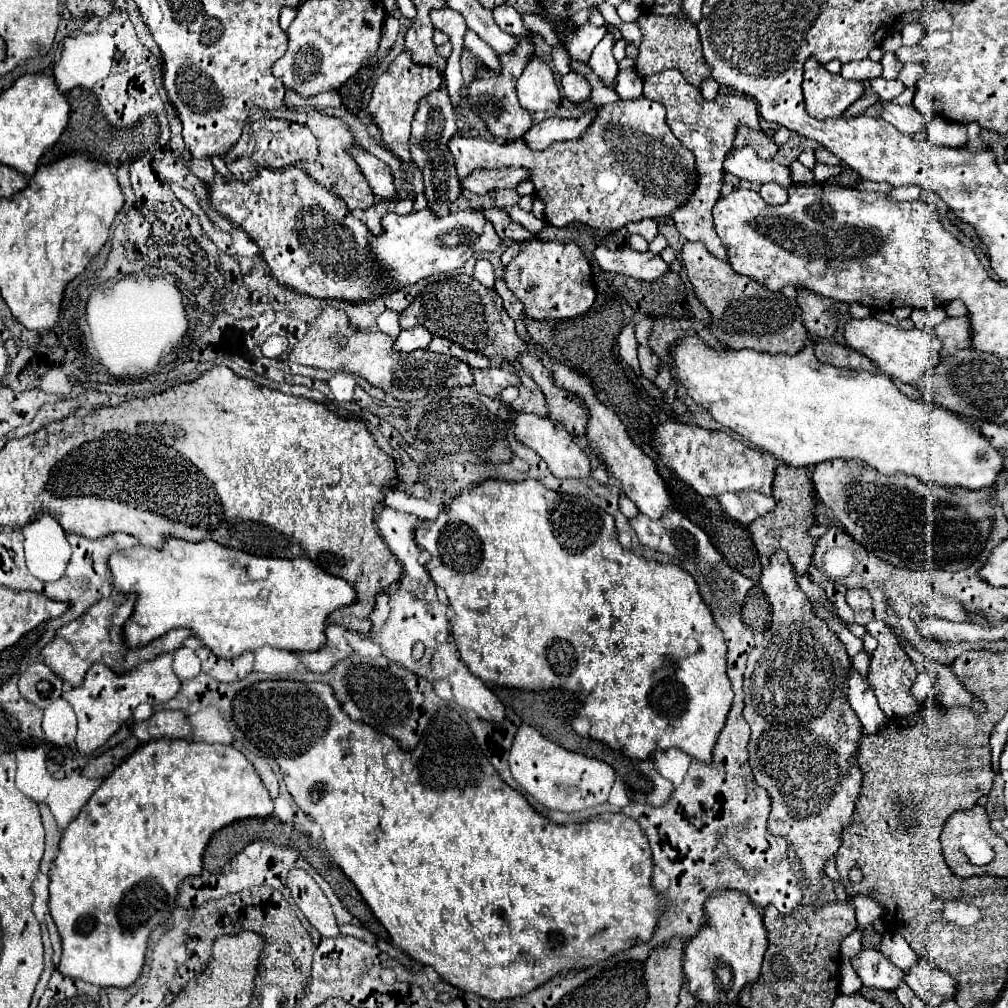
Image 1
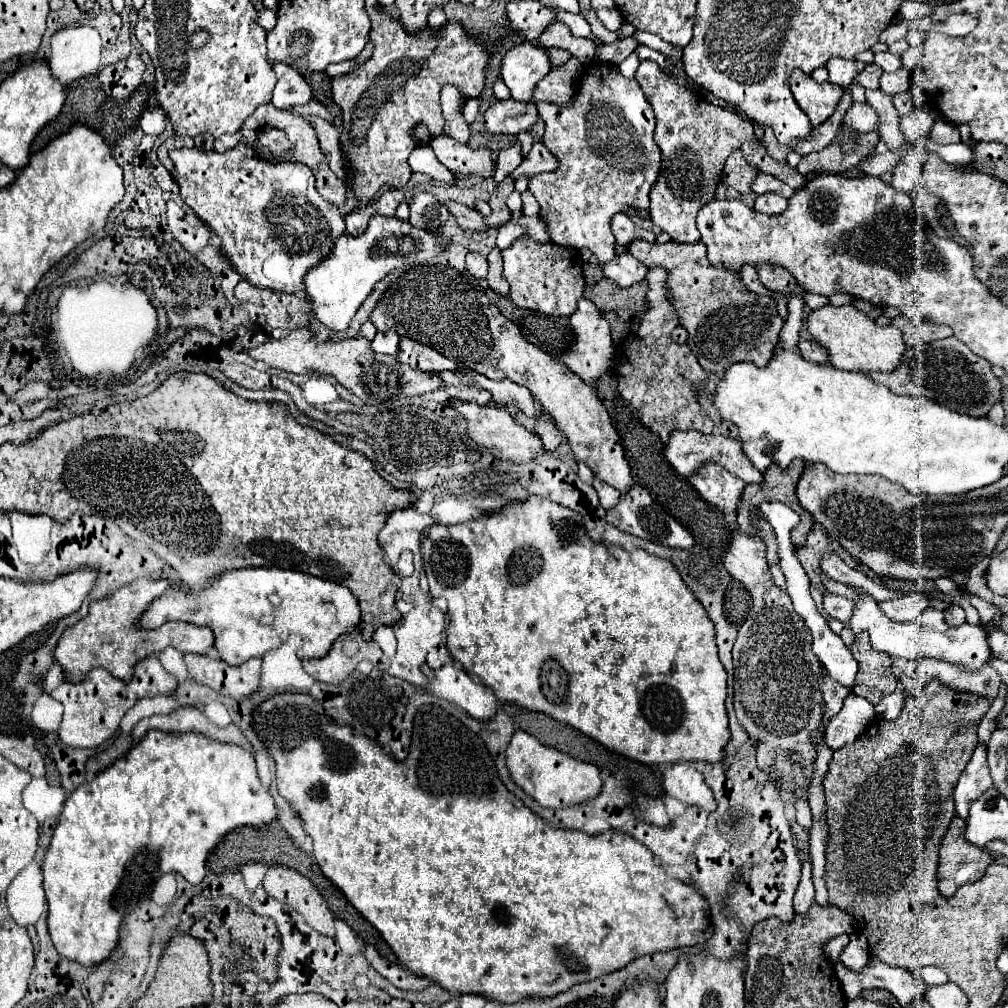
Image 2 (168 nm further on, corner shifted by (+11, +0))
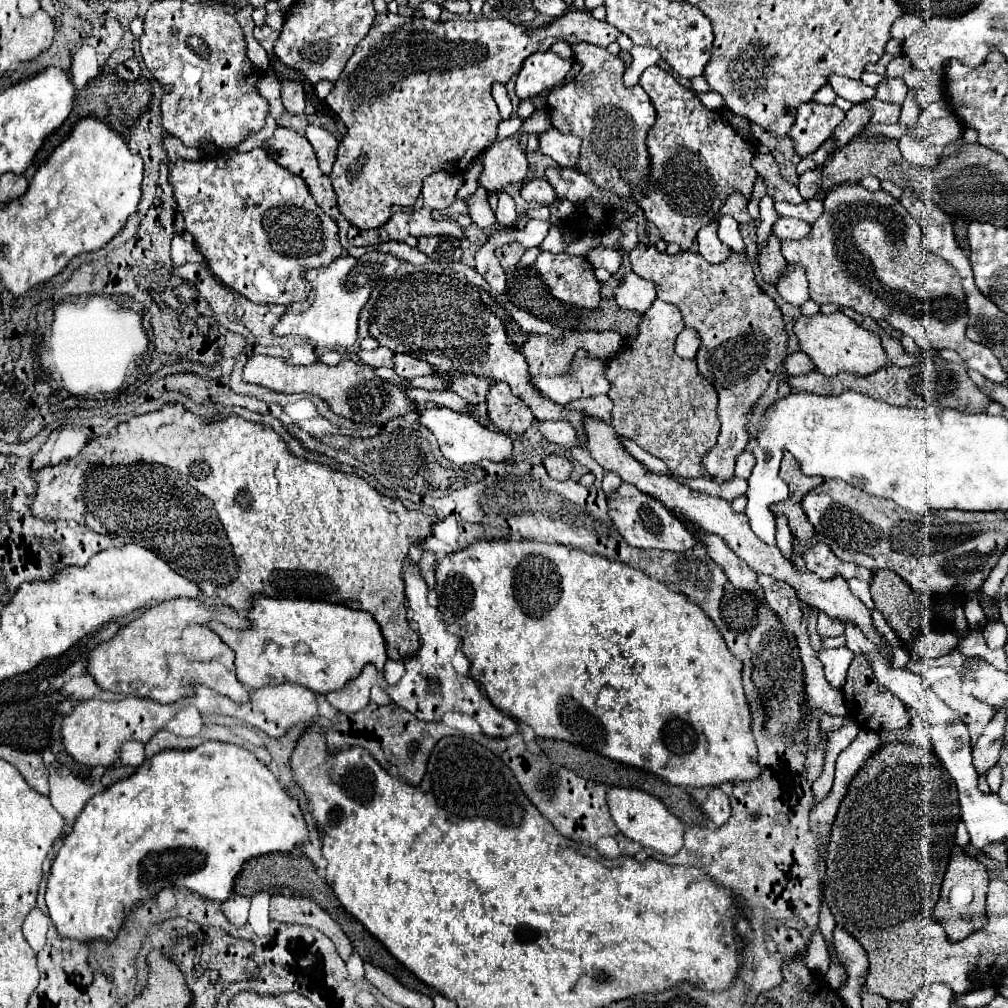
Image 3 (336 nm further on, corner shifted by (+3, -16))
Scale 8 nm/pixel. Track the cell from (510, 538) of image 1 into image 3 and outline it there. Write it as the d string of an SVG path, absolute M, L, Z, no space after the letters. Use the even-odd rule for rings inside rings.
M478 540L436 562L436 594L438 610L444 622L452 622L462 628L462 652L470 660L470 678L486 690L488 698L498 710L534 728L536 736L574 742L616 762L648 770L678 786L708 788L726 782L734 784L758 778L760 766L756 762L756 744L750 730L750 710L740 676L742 662L732 652L728 652L722 634L696 604L692 604L686 596L672 592L662 582L650 578L640 568L632 568L624 562L616 562L604 556L586 554L564 544L536 540Z

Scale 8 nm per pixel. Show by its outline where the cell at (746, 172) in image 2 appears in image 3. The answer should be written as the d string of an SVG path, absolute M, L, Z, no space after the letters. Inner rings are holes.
M732 192L730 198L726 200L726 204L722 206L722 210L718 212L716 218L720 218L722 214L728 214L728 216L732 216L734 220L738 220L740 224L748 224L752 218L750 218L746 206L748 206L748 200L744 198L744 194L742 194L742 192Z

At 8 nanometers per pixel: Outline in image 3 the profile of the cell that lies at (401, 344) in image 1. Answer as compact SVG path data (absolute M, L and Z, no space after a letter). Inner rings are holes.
M380 346L380 348L372 350L372 352L360 350L358 356L360 356L360 360L362 360L364 364L368 364L368 366L374 366L374 368L382 368L382 366L384 366L384 368L394 368L394 352L392 352L390 348Z

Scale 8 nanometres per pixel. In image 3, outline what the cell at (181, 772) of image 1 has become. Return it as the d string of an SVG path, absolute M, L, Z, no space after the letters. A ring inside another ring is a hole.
M206 742L192 750L162 750L144 760L132 776L86 802L54 858L46 884L46 904L62 938L112 942L134 906L162 888L176 886L176 880L182 880L182 886L202 898L224 902L246 860L270 852L290 852L306 838L308 830L298 802L280 788L272 772L246 748Z

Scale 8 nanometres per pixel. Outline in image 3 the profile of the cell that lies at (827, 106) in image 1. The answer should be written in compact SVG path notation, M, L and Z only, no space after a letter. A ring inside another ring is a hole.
M804 102L798 110L804 110L804 156L816 152L844 120L844 112L834 104L822 106L816 102Z

